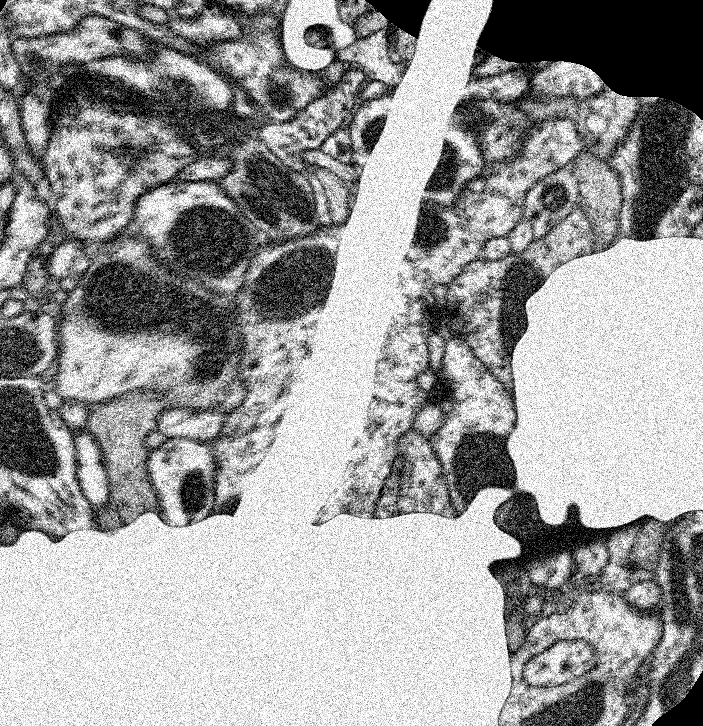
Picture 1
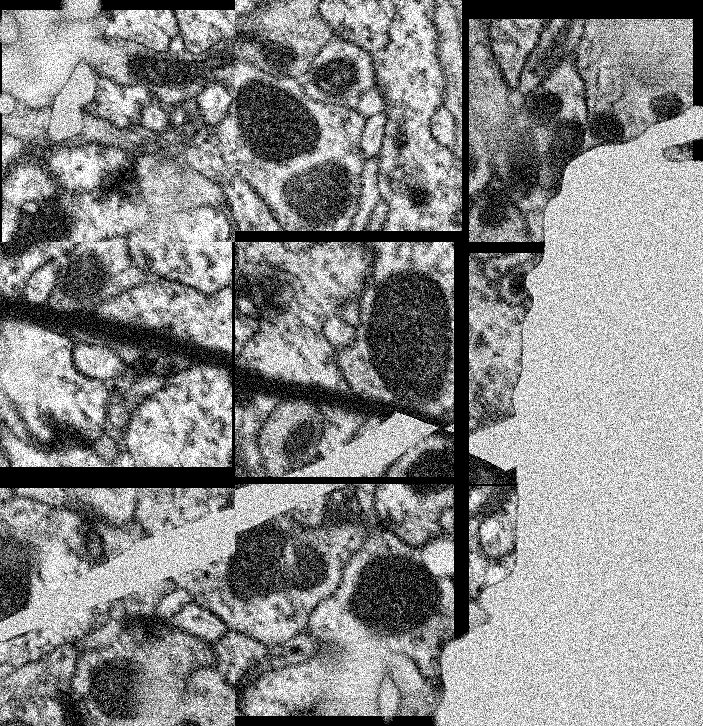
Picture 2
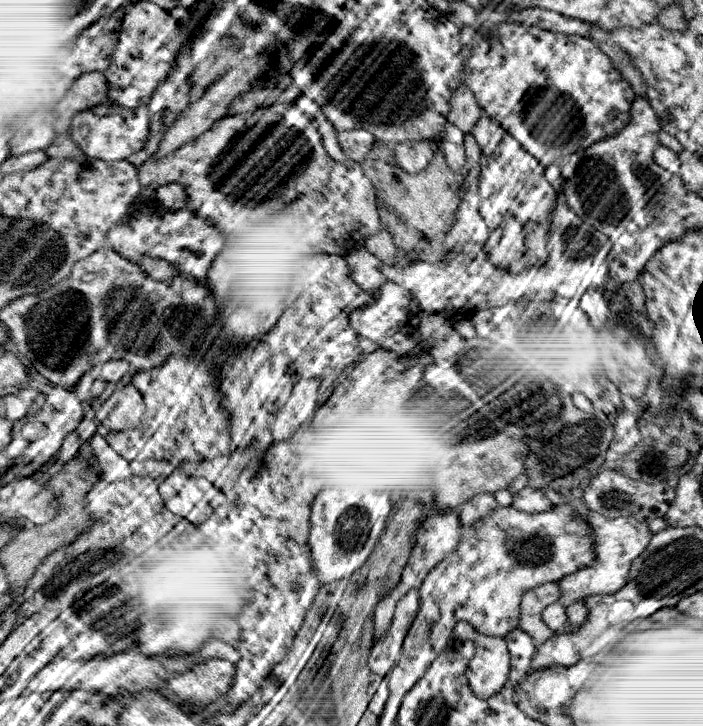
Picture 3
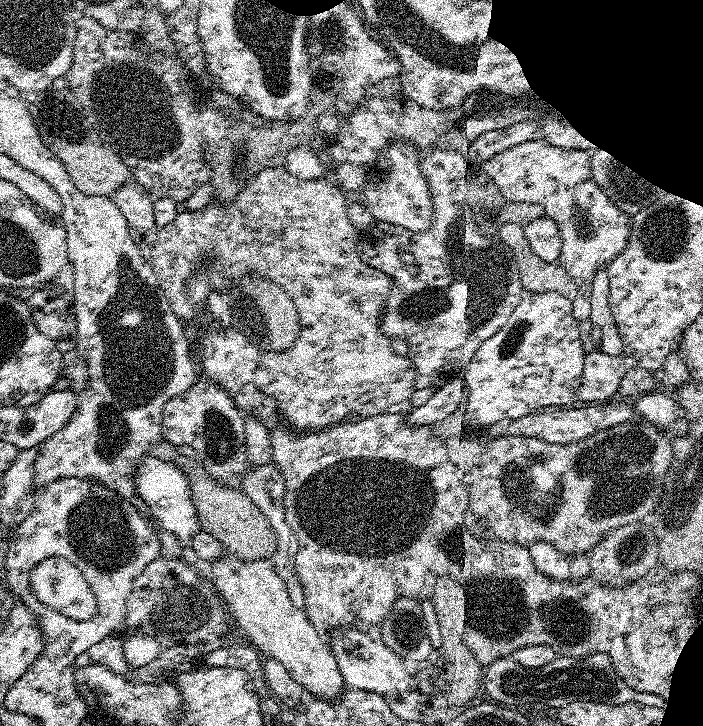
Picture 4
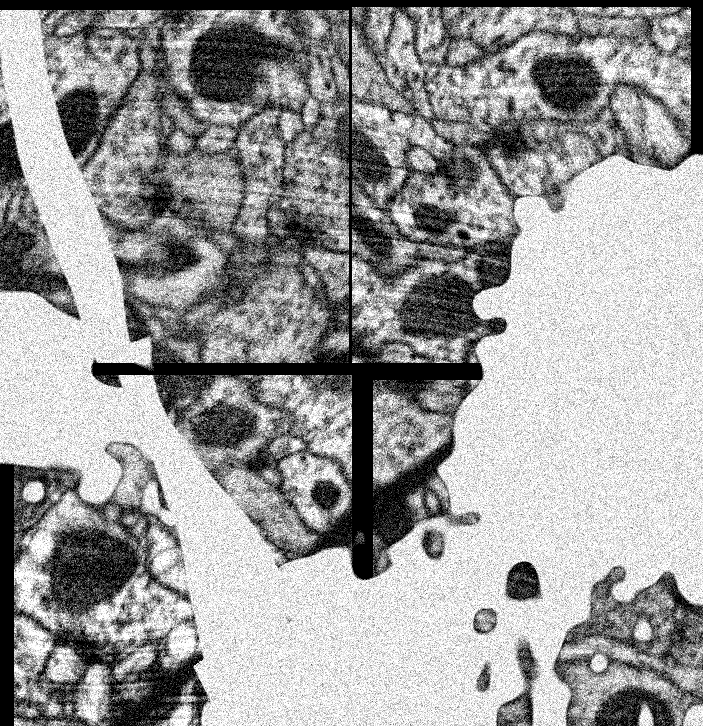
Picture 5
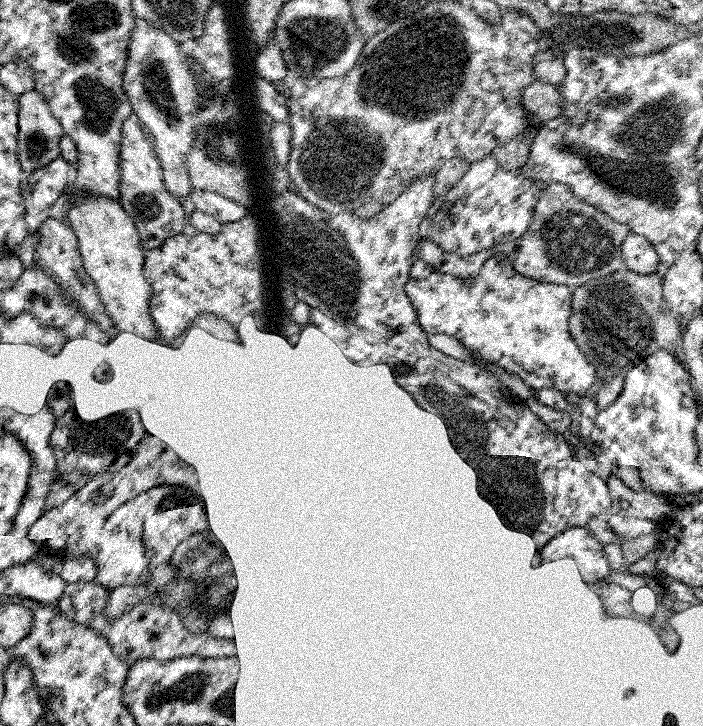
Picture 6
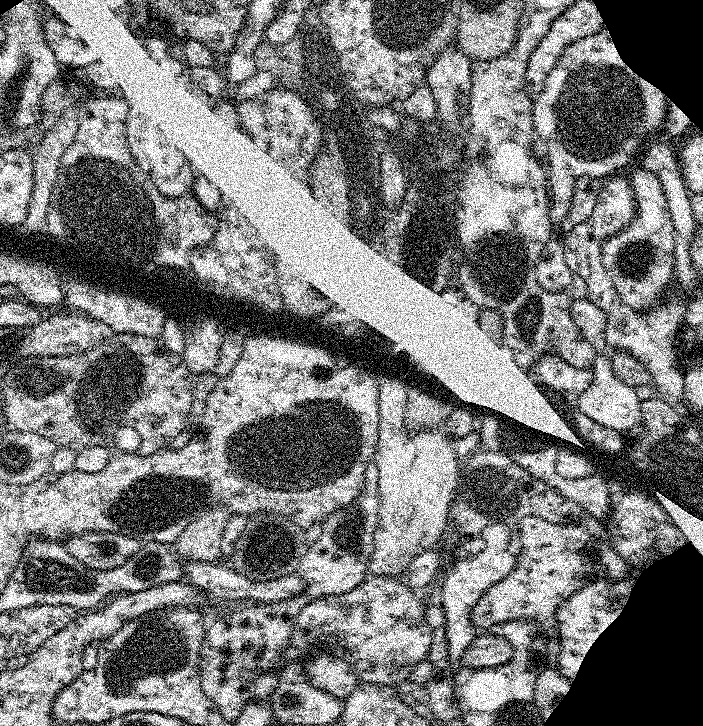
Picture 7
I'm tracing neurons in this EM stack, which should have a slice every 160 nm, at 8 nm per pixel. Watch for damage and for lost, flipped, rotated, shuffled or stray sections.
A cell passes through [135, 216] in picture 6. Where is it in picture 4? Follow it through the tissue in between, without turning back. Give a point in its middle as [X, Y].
[364, 663]

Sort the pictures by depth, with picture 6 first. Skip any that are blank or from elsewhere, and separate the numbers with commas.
6, 2, 4, 7, 1, 5, 3

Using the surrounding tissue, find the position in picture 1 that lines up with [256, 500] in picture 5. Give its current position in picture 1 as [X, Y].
[130, 469]

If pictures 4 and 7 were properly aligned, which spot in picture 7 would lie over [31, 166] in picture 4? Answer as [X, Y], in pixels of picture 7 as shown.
[531, 32]

